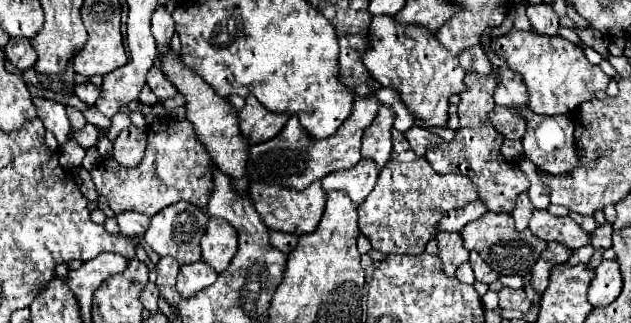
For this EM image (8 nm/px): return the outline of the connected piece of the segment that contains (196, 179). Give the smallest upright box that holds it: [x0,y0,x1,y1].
[89,121,211,217]

